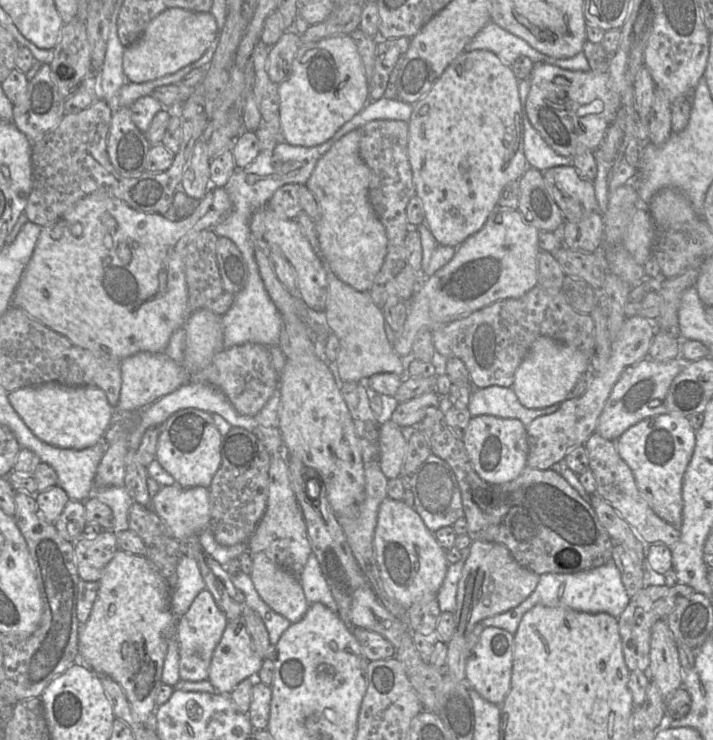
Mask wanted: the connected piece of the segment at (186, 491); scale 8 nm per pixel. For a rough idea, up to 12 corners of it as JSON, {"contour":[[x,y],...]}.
{"contour":[[162,486],[150,506],[178,541],[210,528],[208,488]]}

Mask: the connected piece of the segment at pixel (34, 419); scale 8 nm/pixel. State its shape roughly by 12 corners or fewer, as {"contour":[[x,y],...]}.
{"contour":[[47,383],[8,393],[41,441],[105,442],[114,408],[96,386]]}

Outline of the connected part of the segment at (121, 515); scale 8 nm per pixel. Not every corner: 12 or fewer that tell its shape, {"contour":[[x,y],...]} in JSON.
{"contour":[[124,486],[95,488],[113,512],[113,532],[129,530],[134,503]]}

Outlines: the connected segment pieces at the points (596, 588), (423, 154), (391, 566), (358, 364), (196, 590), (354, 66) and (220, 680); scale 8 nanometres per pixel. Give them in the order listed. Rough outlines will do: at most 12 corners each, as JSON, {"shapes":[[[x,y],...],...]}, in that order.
{"shapes":[[[613,559],[577,573],[545,573],[522,603],[485,618],[514,635],[535,605],[608,613],[630,597]],[[462,52],[413,104],[424,223],[458,247],[528,169],[519,80]],[[379,506],[374,552],[405,609],[449,566],[414,508]],[[327,266],[326,320],[343,382],[405,377],[368,292]],[[182,555],[171,592],[181,617],[206,585],[194,557]],[[349,34],[302,43],[278,86],[281,139],[313,147],[369,102]],[[243,618],[231,620],[214,649],[208,681],[229,695],[256,678],[263,660]]]}

